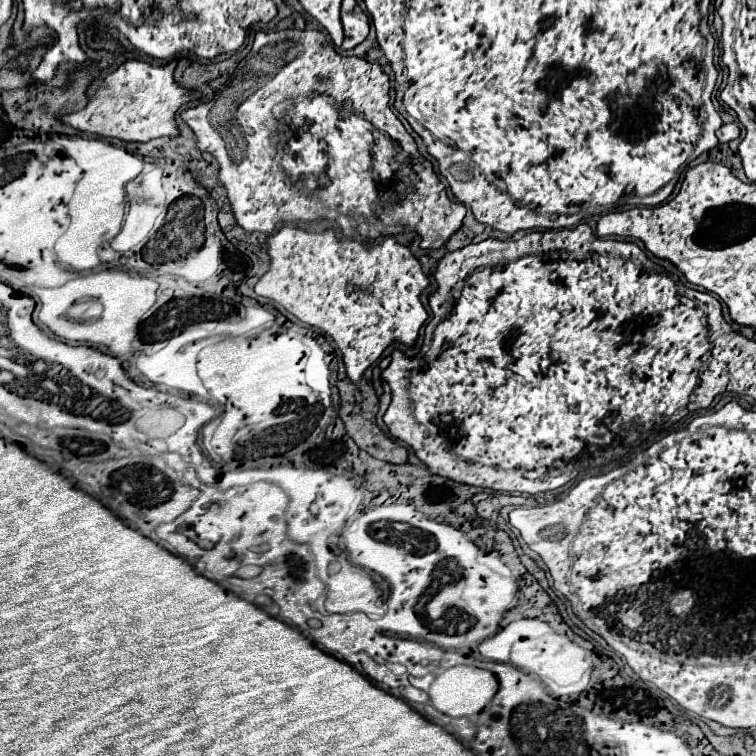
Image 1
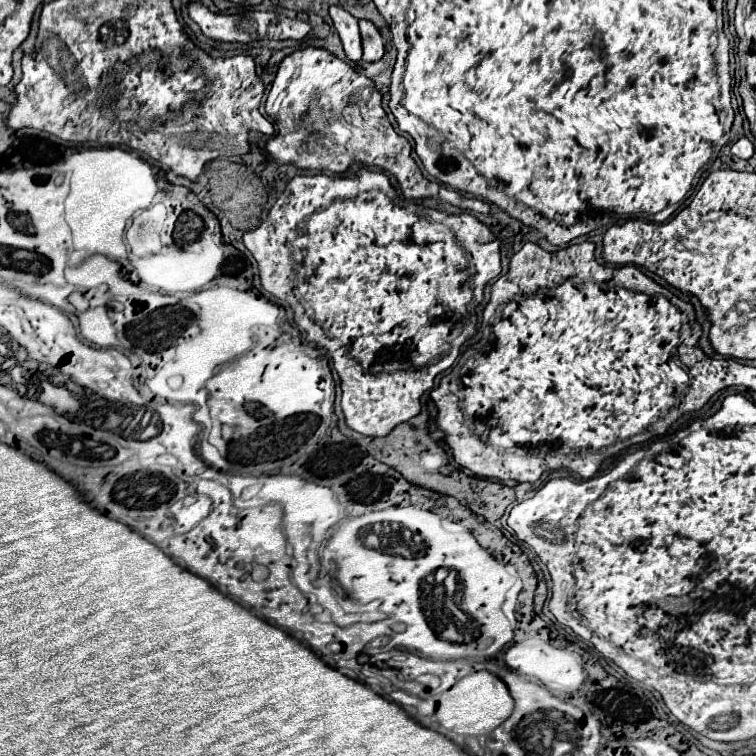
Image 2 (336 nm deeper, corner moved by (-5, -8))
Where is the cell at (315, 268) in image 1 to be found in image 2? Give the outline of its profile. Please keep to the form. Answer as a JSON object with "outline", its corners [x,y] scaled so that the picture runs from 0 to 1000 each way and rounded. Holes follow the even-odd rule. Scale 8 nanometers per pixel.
{"outline":[[[478,224],[472,226],[470,234],[456,234],[456,231],[388,234],[380,242],[377,253],[369,258],[369,263],[364,266],[364,271],[358,274],[353,290],[345,292],[340,303],[332,303],[321,311],[324,327],[335,335],[343,351],[343,369],[348,382],[358,388],[362,396],[377,396],[389,413],[390,430],[406,442],[406,451],[422,459],[433,459],[435,470],[440,472],[440,485],[451,501],[451,515],[454,515],[451,541],[459,565],[478,575],[512,578],[525,562],[554,549],[557,522],[573,512],[575,496],[598,485],[616,451],[628,442],[631,433],[626,429],[631,429],[631,418],[620,415],[626,382],[618,374],[620,366],[626,364],[626,353],[620,351],[623,340],[631,356],[626,366],[628,390],[639,390],[642,377],[647,377],[652,369],[663,364],[663,321],[649,311],[649,303],[639,298],[631,287],[618,282],[597,284],[594,290],[589,287],[591,284],[575,276],[565,276],[528,258],[522,247],[515,242],[515,234],[509,229]]]}

